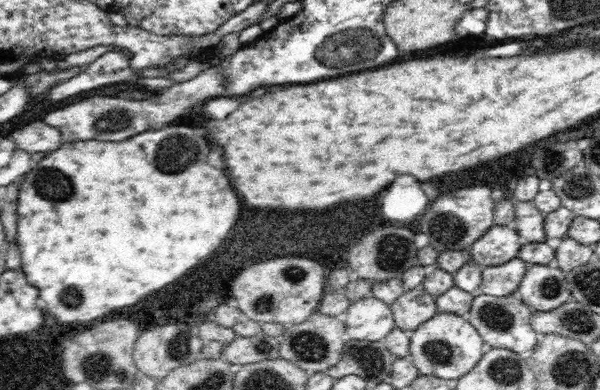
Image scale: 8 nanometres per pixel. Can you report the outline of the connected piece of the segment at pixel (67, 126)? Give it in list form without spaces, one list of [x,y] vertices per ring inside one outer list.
[[[211,67],[192,79],[175,83],[169,90],[157,95],[154,100],[93,96],[49,111],[43,116],[42,121],[57,128],[63,136],[63,142],[77,142],[77,140],[117,140],[119,142],[137,132],[153,131],[157,126],[175,122],[183,114],[183,110],[187,110],[199,100],[215,98],[215,94],[225,94],[225,81],[219,69]]]

